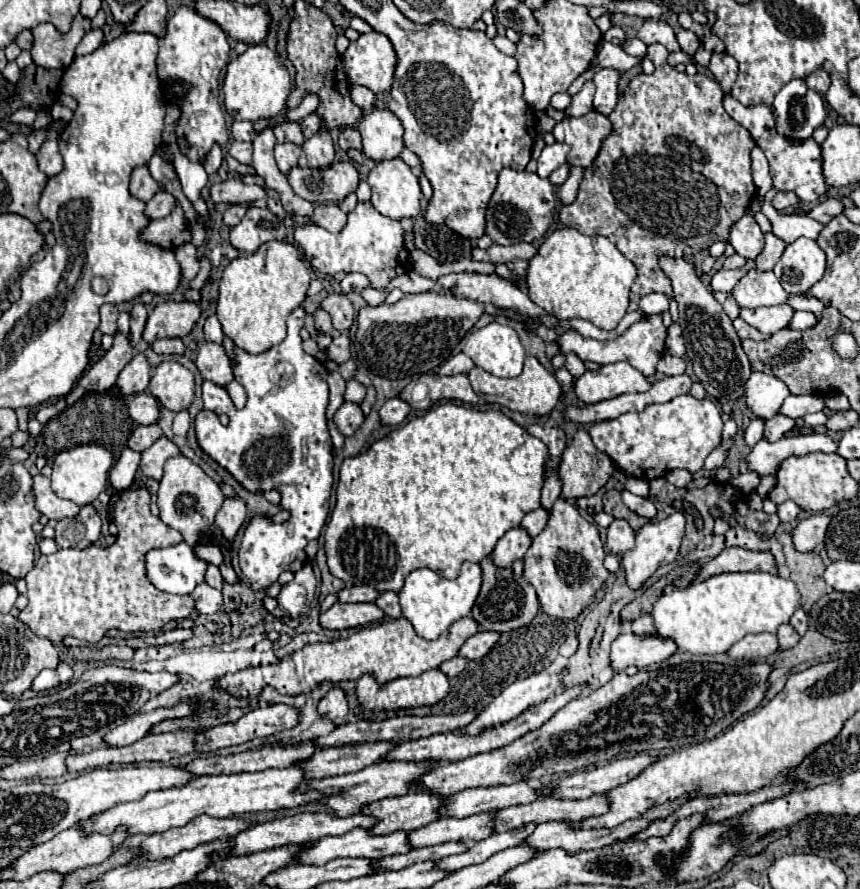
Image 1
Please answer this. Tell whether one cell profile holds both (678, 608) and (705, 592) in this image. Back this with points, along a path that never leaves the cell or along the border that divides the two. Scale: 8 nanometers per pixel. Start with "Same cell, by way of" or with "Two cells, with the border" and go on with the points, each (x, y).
Same cell, by way of (687, 617)

